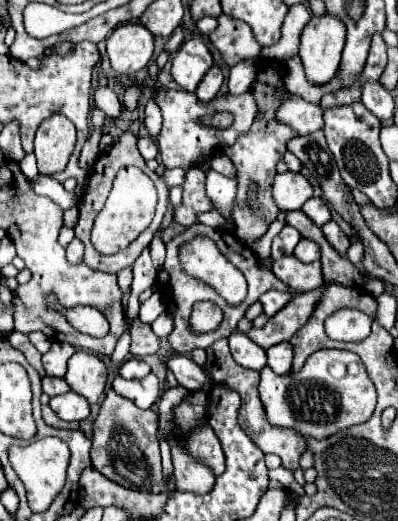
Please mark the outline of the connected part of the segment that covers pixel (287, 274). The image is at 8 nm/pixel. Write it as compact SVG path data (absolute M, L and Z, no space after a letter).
M294 254L274 260L272 272L276 274L278 280L282 280L284 284L288 284L290 288L294 288L298 292L310 292L324 284L320 262L304 264Z

